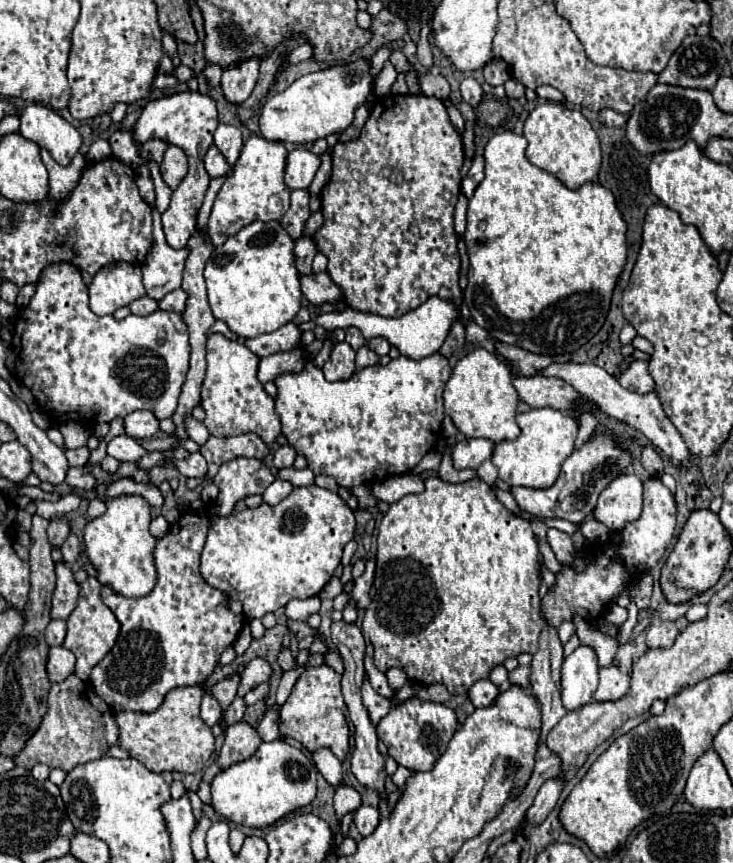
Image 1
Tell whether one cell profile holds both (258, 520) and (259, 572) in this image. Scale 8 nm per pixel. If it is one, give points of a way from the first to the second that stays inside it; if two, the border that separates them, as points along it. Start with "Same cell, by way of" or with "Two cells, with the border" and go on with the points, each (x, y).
Same cell, by way of (256, 554)

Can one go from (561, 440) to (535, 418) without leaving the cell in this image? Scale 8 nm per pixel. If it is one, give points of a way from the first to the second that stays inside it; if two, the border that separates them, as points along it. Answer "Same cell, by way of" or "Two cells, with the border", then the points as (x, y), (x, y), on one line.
Same cell, by way of (555, 427)

